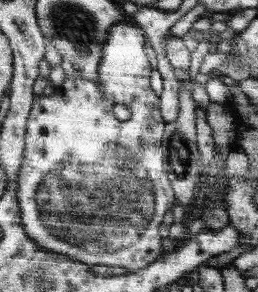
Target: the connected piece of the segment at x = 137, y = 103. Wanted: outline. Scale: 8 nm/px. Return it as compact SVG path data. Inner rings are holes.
M135 23L116 24L115 27L111 29L111 32L108 32L107 44L104 44L103 60L100 60L99 76L96 80L98 85L96 85L96 81L94 80L80 79L79 77L67 75L64 82L60 86L55 87L52 95L40 97L40 100L35 103L30 118L27 121L27 136L25 139L24 154L22 154L18 190L16 190L18 191L16 196L18 197L18 203L20 203L22 226L26 229L26 235L28 238L35 241L36 244L39 244L43 250L72 257L72 259L82 261L90 266L95 264L122 266L127 268L128 273L136 273L146 268L149 264L154 263L154 260L160 256L160 252L162 252L162 238L160 238L160 236L163 230L158 230L158 228L160 228L160 224L162 224L164 214L166 214L170 208L174 208L174 191L166 175L162 176L162 148L160 148L160 144L158 144L160 138L163 138L166 122L163 120L162 101L159 98L159 94L151 88L152 66L150 66L150 62L148 62L148 58L146 58L146 52L144 52L144 35L145 34L142 34L142 29ZM116 104L123 104L128 107L130 113L132 113L130 120L120 122L120 120L115 118L113 106ZM106 142L118 142L118 144L124 144L126 148L114 144L114 146L110 146L110 150L108 150L110 154L104 154ZM102 154L104 154L104 158L106 158L106 160L104 160L104 166L102 166L102 176L98 174L98 178L102 178L102 180L96 180L96 172L90 172L90 174L88 174L88 166L80 166L80 162L82 162L82 164L84 164L84 162L86 162L86 164L88 164L88 162L96 162L96 160L100 160Z

